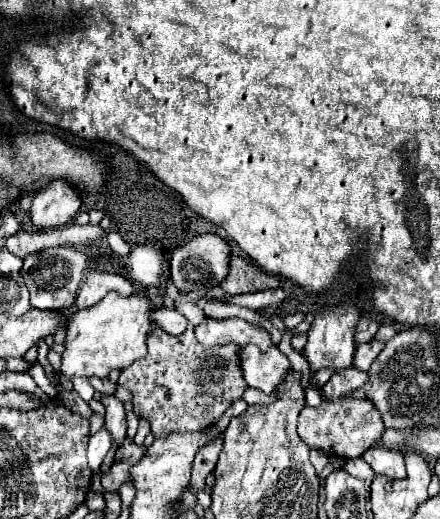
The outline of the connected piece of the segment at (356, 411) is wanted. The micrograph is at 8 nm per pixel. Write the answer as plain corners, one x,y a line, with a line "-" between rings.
343,397
337,401
323,401
319,407
307,405
299,415
299,427
297,427
297,433
307,447
341,459
361,457
365,449
379,443
383,431
385,431
383,419
375,409
375,405
369,399
351,399
351,397

